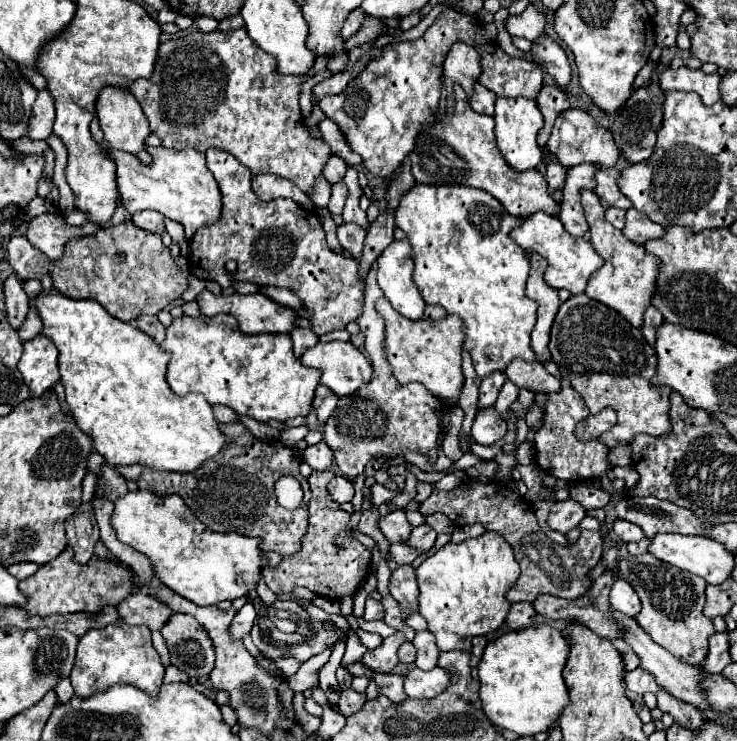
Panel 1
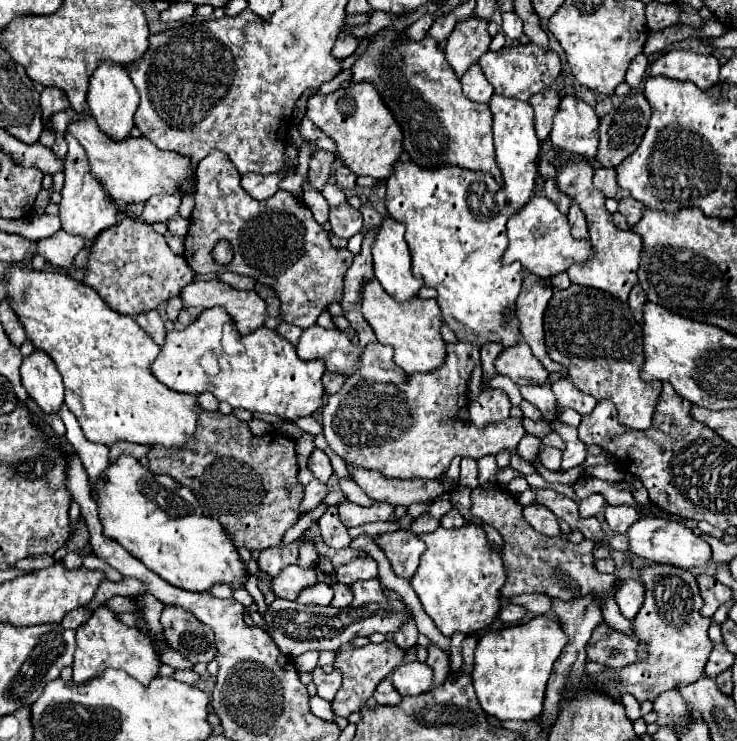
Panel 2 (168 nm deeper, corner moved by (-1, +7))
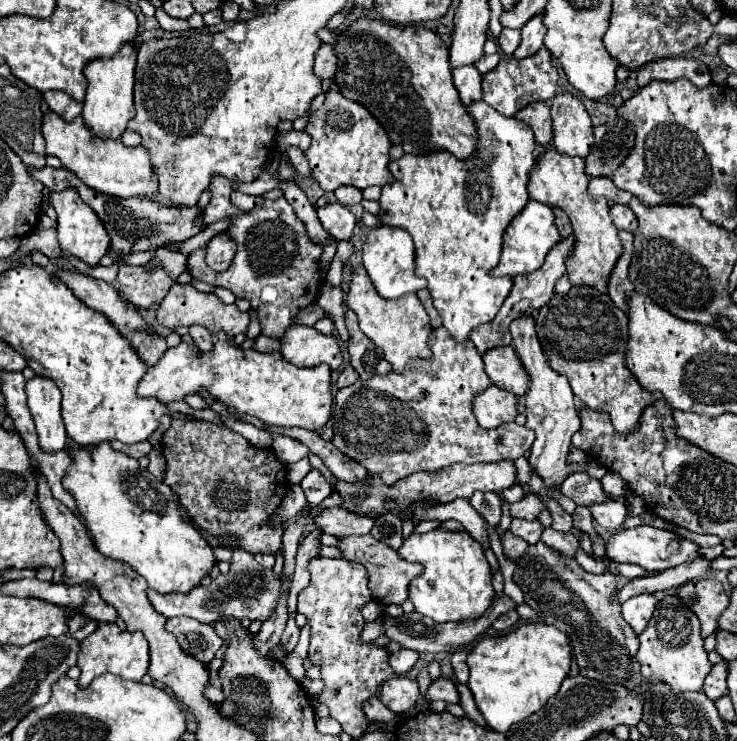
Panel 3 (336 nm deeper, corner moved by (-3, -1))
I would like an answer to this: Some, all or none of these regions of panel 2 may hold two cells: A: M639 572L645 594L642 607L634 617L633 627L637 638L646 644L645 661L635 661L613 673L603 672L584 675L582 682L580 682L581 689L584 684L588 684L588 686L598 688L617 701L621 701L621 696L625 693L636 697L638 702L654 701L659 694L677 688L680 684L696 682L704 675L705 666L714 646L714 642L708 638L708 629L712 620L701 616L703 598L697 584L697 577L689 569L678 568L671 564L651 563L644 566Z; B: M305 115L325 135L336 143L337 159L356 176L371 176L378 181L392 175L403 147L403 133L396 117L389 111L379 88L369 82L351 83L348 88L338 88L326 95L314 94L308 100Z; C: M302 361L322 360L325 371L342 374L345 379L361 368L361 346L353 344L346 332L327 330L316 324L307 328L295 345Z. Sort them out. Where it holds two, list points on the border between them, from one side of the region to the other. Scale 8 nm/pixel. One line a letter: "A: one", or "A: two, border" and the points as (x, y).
A: one
B: one
C: one

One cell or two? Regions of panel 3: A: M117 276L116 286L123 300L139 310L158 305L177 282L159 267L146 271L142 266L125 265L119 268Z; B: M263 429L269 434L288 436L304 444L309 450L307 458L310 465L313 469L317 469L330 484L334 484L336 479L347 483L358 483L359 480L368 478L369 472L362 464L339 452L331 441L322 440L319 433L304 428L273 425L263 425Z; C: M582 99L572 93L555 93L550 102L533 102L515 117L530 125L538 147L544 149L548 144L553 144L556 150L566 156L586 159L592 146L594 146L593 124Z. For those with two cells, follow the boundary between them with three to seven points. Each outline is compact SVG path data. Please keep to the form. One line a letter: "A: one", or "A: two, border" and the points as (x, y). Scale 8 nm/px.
A: one
B: two, border (309, 452), (315, 453), (337, 478)
C: two, border (550, 102), (552, 122), (552, 142)

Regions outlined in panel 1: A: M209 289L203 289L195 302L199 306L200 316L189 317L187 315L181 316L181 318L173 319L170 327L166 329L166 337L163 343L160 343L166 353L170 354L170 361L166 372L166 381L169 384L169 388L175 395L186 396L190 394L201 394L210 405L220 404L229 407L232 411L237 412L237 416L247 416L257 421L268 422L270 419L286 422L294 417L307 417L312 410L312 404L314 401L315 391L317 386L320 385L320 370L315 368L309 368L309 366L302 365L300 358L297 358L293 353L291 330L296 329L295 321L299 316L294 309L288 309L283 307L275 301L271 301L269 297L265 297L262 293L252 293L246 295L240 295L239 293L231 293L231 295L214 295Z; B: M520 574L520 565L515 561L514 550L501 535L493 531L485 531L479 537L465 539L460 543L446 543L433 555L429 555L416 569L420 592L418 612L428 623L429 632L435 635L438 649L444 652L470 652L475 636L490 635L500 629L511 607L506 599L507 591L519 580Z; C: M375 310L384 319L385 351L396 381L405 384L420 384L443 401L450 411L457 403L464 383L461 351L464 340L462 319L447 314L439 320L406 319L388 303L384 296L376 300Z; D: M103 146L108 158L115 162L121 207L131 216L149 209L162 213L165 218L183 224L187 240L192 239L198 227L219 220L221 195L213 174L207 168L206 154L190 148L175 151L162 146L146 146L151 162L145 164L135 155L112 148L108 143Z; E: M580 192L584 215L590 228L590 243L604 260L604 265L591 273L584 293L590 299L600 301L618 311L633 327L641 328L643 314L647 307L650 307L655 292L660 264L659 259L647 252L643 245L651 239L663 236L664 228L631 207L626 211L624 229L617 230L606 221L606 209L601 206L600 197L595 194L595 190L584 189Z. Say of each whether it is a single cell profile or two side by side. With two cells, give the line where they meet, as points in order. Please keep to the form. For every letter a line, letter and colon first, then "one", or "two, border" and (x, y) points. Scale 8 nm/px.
A: two, border (200, 314), (228, 313), (235, 319), (237, 327), (247, 334), (289, 334)
B: one
C: one
D: one
E: two, border (622, 230), (632, 242), (642, 245)

